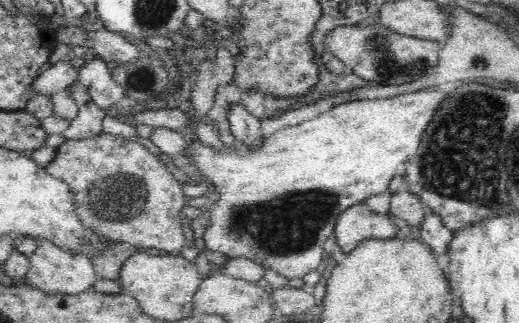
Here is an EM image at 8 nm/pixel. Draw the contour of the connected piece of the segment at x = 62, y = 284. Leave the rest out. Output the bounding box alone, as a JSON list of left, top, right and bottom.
[25,239,97,295]

